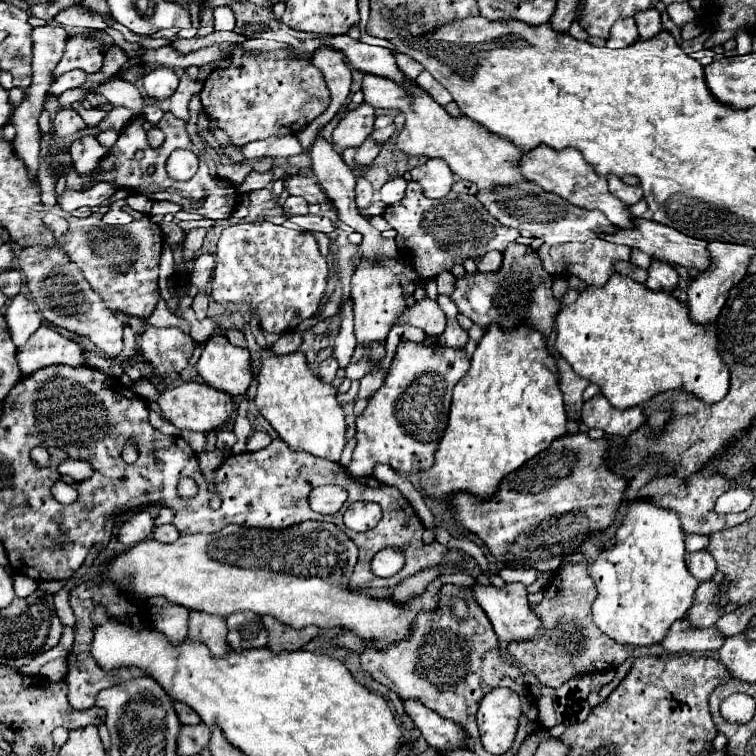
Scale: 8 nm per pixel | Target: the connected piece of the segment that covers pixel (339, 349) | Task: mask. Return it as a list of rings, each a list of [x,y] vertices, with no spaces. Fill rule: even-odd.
[[[352,300],[344,304],[340,316],[342,316],[342,328],[334,340],[334,358],[340,362],[340,368],[346,368],[356,348],[356,338],[352,330]]]

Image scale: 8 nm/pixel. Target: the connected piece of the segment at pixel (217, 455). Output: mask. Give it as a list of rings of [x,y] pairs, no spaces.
[[[210,450],[210,452],[202,452],[198,456],[200,470],[204,472],[204,478],[206,478],[210,490],[214,490],[214,470],[216,470],[216,466],[220,466],[224,456],[230,456],[230,454],[232,454],[230,450]]]

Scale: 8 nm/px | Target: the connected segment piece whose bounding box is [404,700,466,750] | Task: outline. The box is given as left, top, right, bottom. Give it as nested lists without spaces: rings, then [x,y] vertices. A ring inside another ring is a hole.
[[[404,700],[404,710],[432,748],[442,750],[446,746],[466,746],[466,736],[462,734],[460,726],[454,726],[454,722],[440,718],[434,710],[428,710],[424,704]]]

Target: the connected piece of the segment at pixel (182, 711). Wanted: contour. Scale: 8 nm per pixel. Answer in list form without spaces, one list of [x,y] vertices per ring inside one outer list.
[[[174,702],[174,708],[176,708],[176,714],[182,724],[200,724],[200,716],[190,706],[186,706],[182,702]]]

